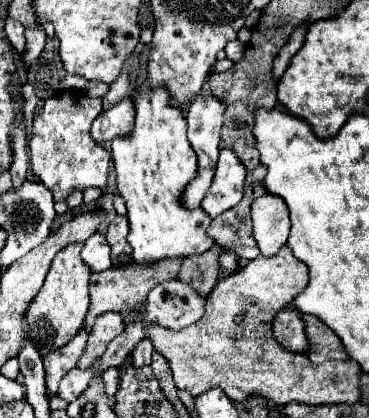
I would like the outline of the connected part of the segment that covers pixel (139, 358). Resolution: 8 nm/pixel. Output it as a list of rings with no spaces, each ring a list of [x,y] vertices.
[[[146,338],[146,340],[142,340],[142,342],[136,346],[136,350],[132,352],[132,358],[136,360],[136,362],[134,362],[134,366],[146,366],[146,364],[150,364],[152,352],[154,352],[152,342],[150,342],[148,338]]]

